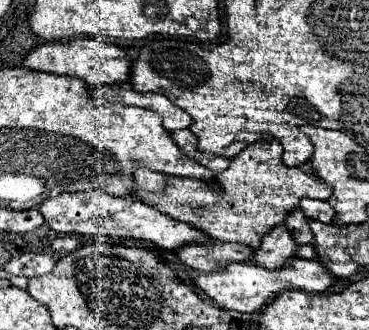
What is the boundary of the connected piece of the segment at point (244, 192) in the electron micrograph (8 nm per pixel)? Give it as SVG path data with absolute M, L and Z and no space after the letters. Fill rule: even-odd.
M260 140L246 146L238 156L234 156L234 160L230 160L230 168L222 172L216 182L176 178L138 168L134 198L176 220L188 222L214 240L238 242L256 250L262 236L266 236L276 224L282 224L286 216L298 208L302 198L328 200L332 196L332 188L314 174L312 166L310 172L304 172L300 166L290 168L282 162L282 152L284 148L278 140Z

